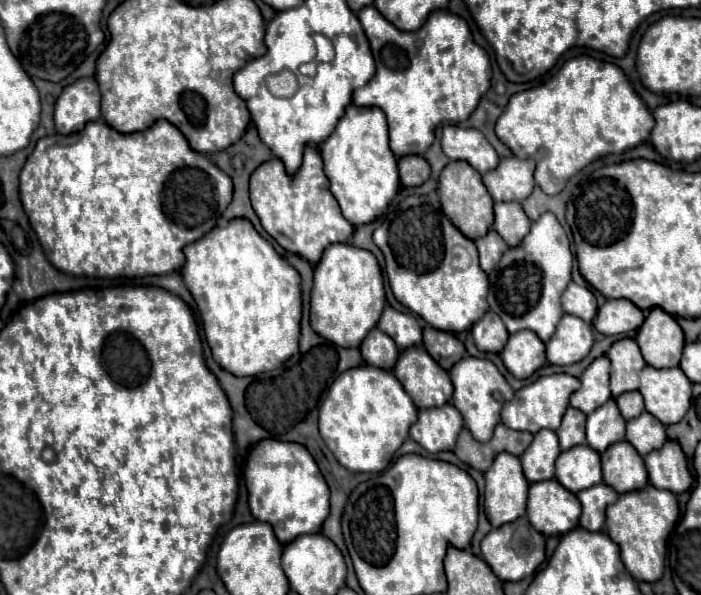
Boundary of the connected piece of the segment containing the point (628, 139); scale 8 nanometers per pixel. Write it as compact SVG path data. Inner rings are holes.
M577 55L565 61L565 65L543 85L511 95L503 115L497 119L495 133L507 147L511 147L513 155L533 157L537 161L537 185L547 195L555 195L565 187L571 175L581 171L593 159L605 157L609 153L623 153L625 149L633 149L639 143L649 141L651 125L655 125L651 111L647 109L643 99L633 91L625 73L617 65L595 59L591 55Z

